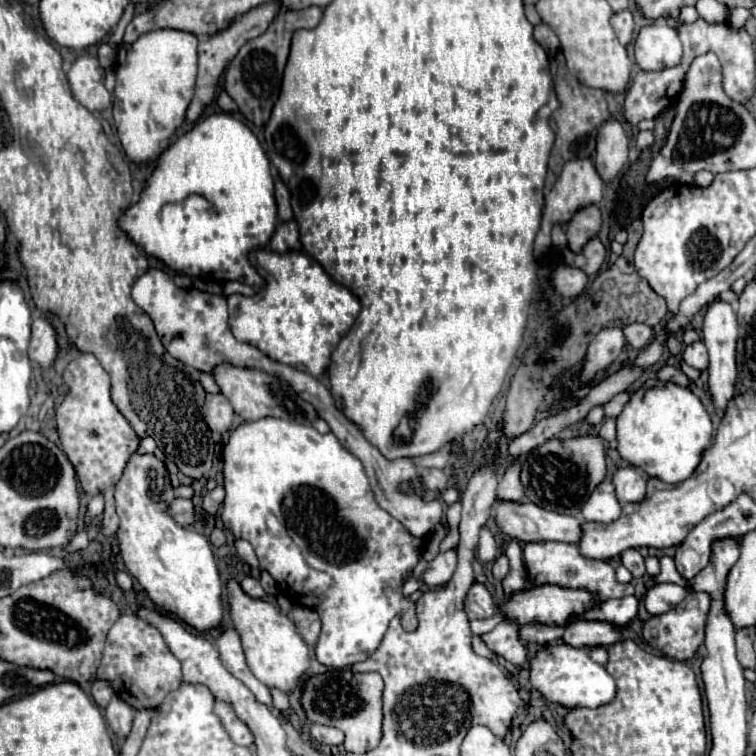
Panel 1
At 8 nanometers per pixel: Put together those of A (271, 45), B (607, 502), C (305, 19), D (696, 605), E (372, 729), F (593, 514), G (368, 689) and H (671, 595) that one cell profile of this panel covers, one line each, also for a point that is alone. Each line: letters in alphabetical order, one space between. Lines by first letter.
A C
B F
D
E G
H

